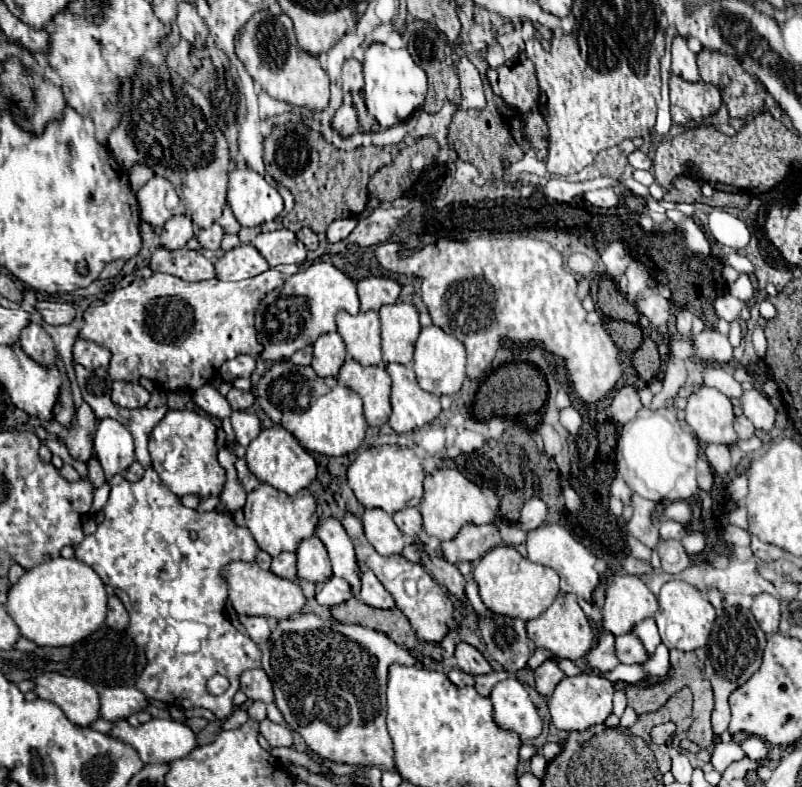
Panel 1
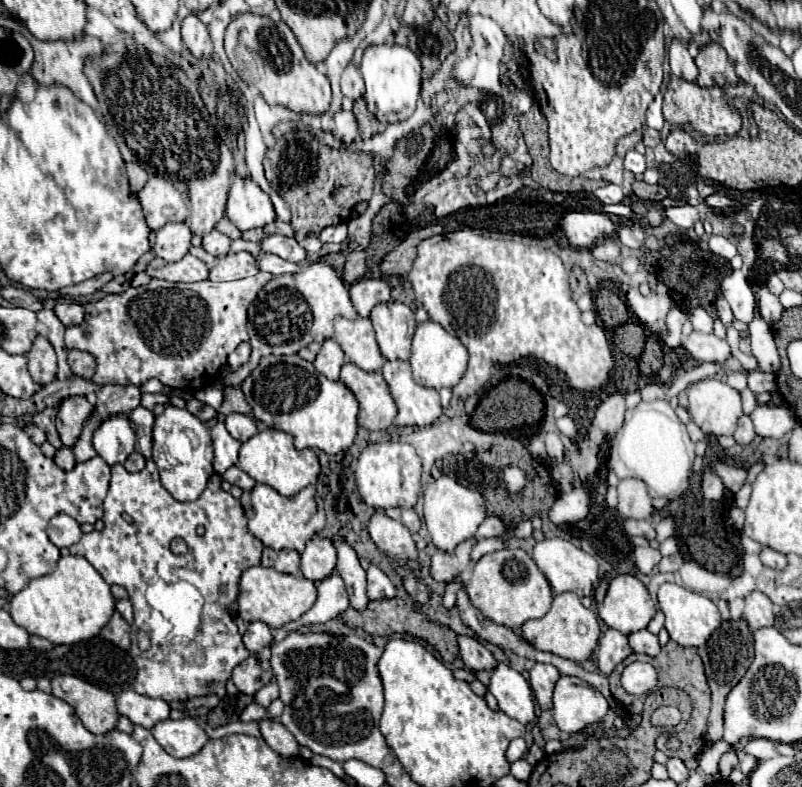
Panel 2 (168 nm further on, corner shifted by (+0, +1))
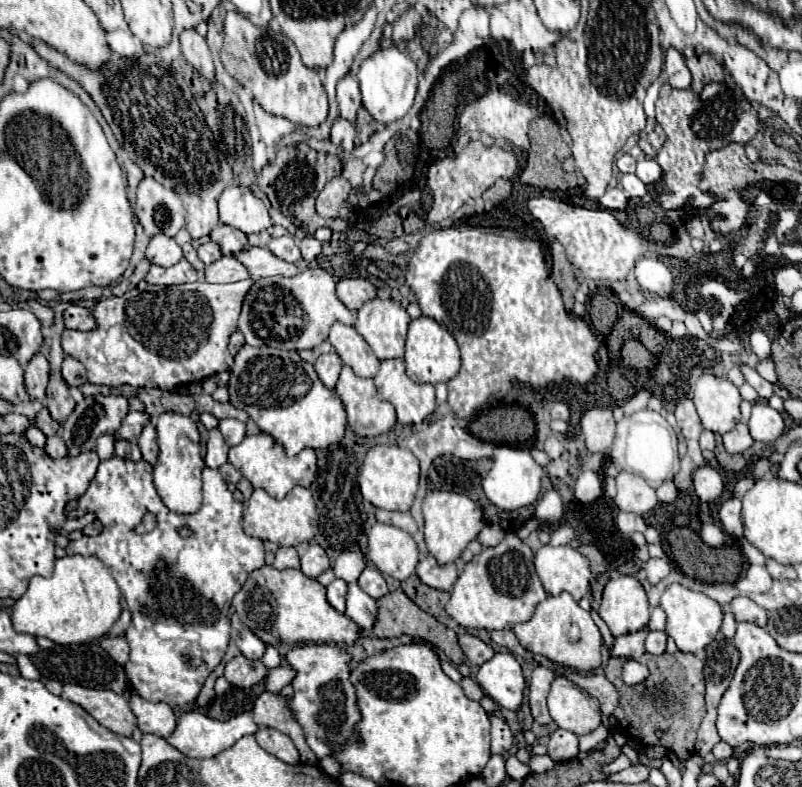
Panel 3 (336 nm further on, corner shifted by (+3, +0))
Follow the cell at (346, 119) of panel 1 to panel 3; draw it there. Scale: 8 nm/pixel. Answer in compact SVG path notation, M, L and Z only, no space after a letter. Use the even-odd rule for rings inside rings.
M341 117L335 119L335 125L331 127L331 141L343 151L351 151L355 143L355 125L349 121L343 121Z

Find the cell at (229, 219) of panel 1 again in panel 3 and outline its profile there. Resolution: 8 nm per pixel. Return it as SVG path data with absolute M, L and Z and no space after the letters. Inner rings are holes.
M219 223L219 225L211 231L211 239L213 239L215 243L219 243L219 247L221 247L221 251L223 251L225 255L235 255L237 251L250 247L250 244L247 243L247 235L245 235L245 233L241 233L241 231L235 229L235 227L223 225L223 223Z

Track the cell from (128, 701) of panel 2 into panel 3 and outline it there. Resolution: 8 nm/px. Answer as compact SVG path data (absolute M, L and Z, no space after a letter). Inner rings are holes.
M135 693L129 695L131 711L137 717L137 729L143 733L153 733L157 737L169 737L175 729L175 713L167 703L151 703Z

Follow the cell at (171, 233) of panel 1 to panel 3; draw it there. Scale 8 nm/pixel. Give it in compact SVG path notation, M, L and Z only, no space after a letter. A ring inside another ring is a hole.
M157 233L155 237L151 237L151 243L145 255L151 263L161 265L161 267L171 267L183 257L181 247L175 243L175 239L167 237L165 233Z

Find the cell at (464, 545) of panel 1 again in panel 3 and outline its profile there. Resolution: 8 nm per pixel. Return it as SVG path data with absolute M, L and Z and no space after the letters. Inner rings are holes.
M425 555L419 565L417 565L417 575L419 579L433 587L433 589L441 589L441 591L451 591L453 583L459 577L459 571L455 567L455 563L447 563L447 565L439 565L435 561L435 557Z

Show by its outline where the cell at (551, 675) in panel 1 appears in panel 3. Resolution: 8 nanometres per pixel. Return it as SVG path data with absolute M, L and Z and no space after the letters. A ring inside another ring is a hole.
M537 665L533 669L531 681L529 681L529 707L531 707L531 715L541 725L551 723L551 715L547 711L547 695L549 695L549 687L551 687L553 679L555 679L553 671Z

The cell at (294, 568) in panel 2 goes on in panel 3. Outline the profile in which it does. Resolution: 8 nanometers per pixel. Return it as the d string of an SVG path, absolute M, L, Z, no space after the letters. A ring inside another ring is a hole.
M279 547L275 555L275 569L299 569L299 553L293 547Z

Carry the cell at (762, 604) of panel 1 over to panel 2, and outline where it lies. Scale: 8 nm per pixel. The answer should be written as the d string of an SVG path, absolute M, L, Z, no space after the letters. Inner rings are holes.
M750 592L744 600L744 614L742 618L748 622L752 630L772 626L774 624L774 612L772 612L772 602L766 594L762 592Z

